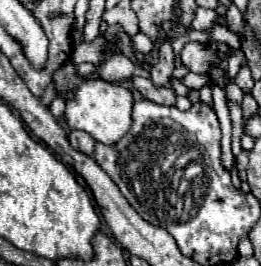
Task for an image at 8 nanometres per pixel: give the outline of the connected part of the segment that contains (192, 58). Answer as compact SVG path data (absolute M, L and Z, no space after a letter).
M186 43L180 53L180 59L194 73L208 73L210 63L220 61L216 51L212 51L208 45L200 45L200 43Z

